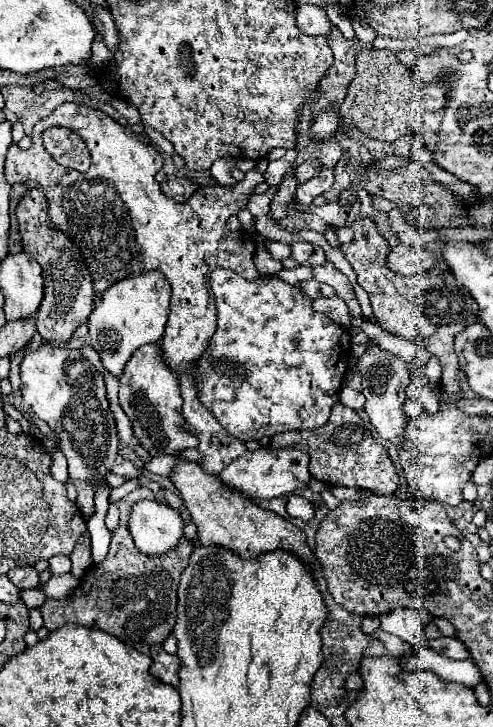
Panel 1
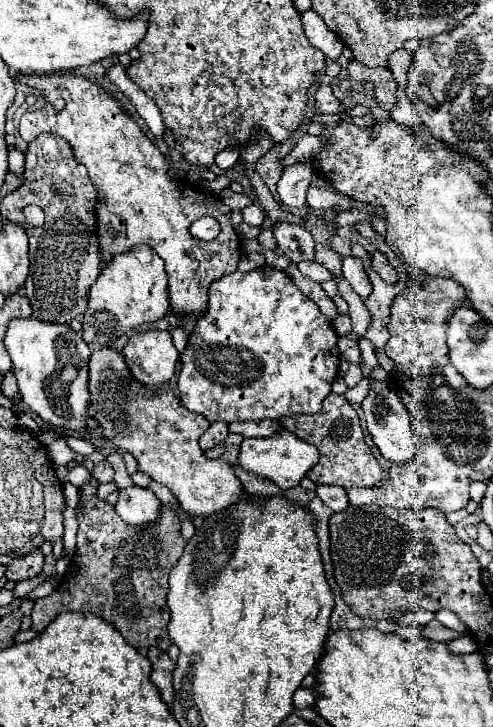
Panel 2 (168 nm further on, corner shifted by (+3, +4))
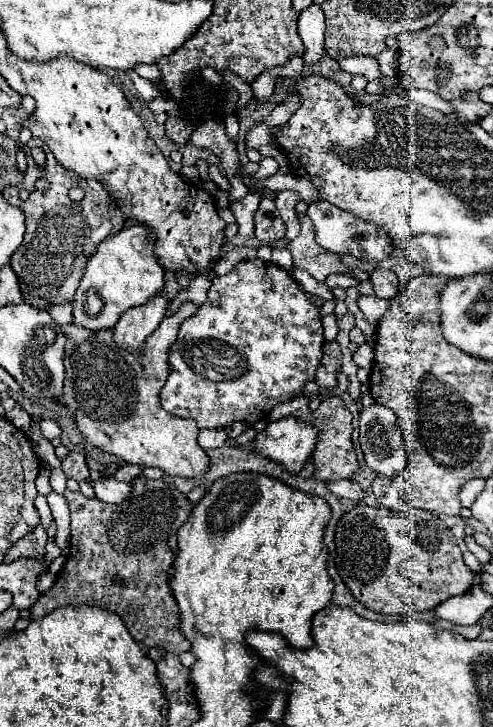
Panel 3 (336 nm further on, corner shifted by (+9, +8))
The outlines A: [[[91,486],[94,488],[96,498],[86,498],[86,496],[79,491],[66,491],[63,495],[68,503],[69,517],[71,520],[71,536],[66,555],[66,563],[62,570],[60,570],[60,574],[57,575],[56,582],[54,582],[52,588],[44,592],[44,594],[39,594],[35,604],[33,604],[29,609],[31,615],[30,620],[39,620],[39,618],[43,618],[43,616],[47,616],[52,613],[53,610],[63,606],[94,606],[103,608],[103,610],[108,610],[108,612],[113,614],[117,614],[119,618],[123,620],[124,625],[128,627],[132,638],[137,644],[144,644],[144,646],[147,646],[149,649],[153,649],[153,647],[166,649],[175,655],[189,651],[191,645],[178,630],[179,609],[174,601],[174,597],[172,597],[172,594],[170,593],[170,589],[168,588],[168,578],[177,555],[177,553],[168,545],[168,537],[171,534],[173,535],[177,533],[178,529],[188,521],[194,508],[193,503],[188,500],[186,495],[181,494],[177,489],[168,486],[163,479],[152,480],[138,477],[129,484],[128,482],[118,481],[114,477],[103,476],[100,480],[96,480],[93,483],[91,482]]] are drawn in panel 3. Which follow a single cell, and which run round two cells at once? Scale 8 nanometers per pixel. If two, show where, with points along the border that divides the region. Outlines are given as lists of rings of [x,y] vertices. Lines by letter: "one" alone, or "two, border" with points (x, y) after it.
A: two, border (131, 483), (131, 493), (120, 504), (107, 504), (95, 498)

